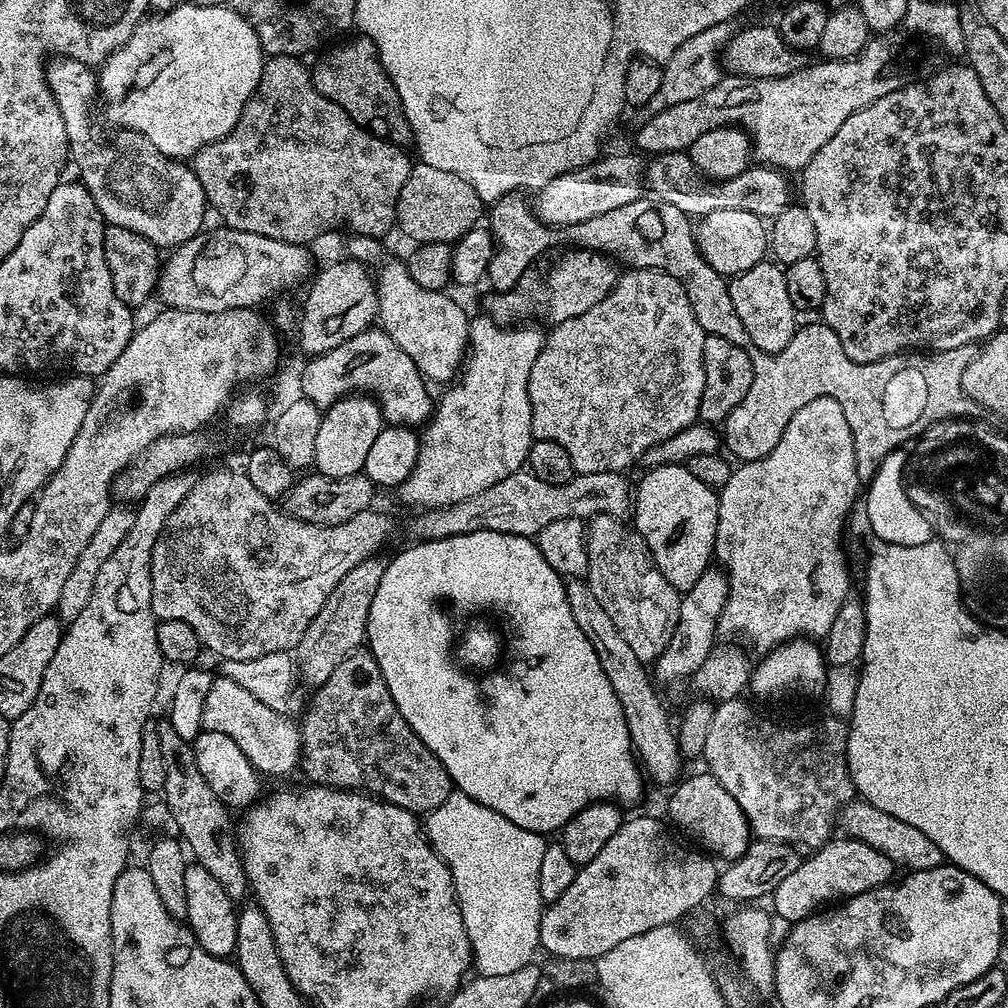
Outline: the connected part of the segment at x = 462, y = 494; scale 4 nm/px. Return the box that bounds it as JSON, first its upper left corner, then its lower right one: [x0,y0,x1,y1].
[398,314,545,510]

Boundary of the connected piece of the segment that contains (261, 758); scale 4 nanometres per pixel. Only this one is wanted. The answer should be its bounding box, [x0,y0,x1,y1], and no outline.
[198,678,300,776]

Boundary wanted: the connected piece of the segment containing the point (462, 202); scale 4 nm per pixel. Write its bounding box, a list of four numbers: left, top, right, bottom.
[396,174,484,245]

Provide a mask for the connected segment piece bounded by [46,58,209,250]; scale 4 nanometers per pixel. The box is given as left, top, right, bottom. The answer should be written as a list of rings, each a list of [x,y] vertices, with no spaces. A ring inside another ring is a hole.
[[[56,58],[47,65],[46,75],[66,126],[71,159],[74,164],[76,160],[80,167],[79,179],[90,198],[94,198],[105,221],[114,226],[126,226],[126,230],[134,230],[134,234],[142,234],[142,238],[160,250],[171,250],[201,235],[205,227],[204,208],[206,212],[209,203],[195,171],[187,163],[171,160],[162,154],[141,132],[121,131],[121,136],[108,145],[92,140],[88,119],[92,116],[92,103],[98,100],[98,76],[89,65],[77,60]],[[125,188],[128,198],[124,198]],[[137,188],[146,188],[155,198],[155,204],[160,207],[160,218],[142,214],[144,196]]]

